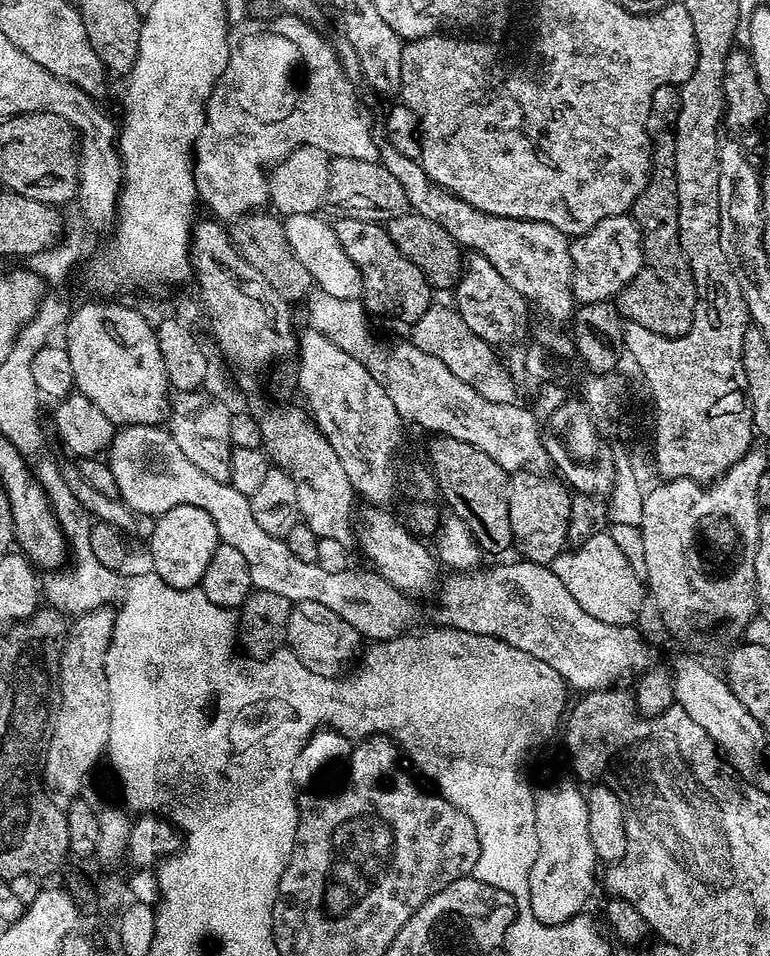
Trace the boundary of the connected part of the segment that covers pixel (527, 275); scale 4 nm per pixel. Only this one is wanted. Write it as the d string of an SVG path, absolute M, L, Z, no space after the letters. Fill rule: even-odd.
M381 139L379 146L379 163L383 164L386 170L390 170L390 174L394 174L394 178L398 178L398 186L402 186L411 211L422 214L422 218L430 218L430 222L438 222L438 226L442 226L442 230L446 230L446 234L450 234L456 239L461 249L477 256L484 256L486 262L490 262L490 266L494 266L494 270L498 270L498 274L502 274L502 278L506 278L506 282L510 282L510 286L514 286L514 290L518 290L518 294L522 294L529 305L535 311L537 308L546 319L553 320L556 324L566 323L566 325L573 319L572 245L567 234L546 222L486 214L482 209L470 206L462 198L458 198L453 192L448 192L442 186L438 186L425 174L419 159L411 160L398 154L398 150L394 150L394 146L390 146L388 139Z

